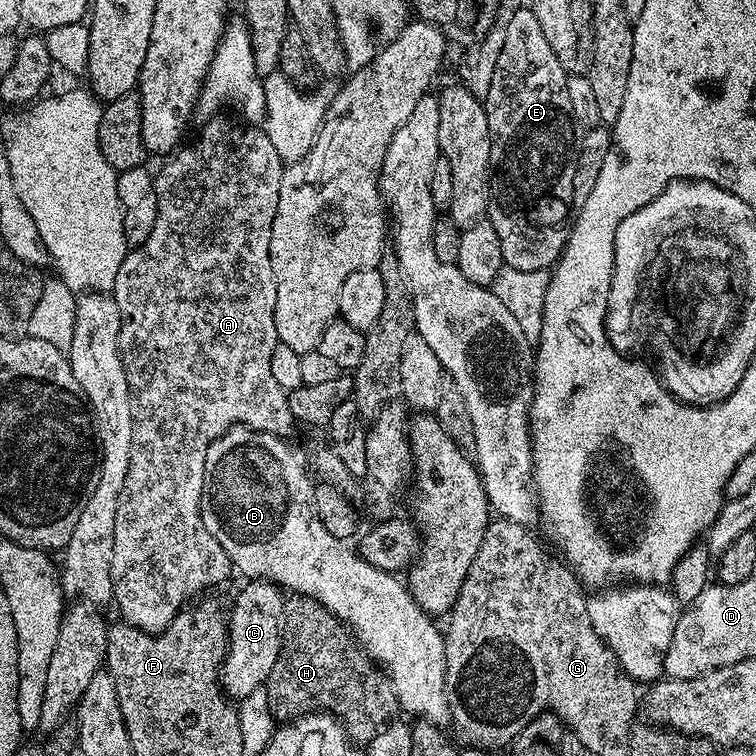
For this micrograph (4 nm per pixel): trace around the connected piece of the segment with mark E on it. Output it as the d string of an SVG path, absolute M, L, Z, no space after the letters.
M531 7L519 8L506 22L506 42L502 42L502 54L498 54L490 90L482 98L490 126L492 163L492 197L486 219L498 230L505 265L514 270L551 269L568 240L570 217L574 212L574 170L580 149L578 125L567 89L568 78L569 73L565 72L562 62L558 62L550 42L546 42L546 34L542 34L542 26L538 18L534 18Z

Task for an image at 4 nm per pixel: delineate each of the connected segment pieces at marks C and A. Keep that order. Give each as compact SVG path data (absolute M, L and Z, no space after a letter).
M252 578L236 596L236 605L231 605L228 617L228 653L224 655L224 666L220 683L233 701L244 700L254 690L265 687L274 662L278 662L282 621L286 596L270 580Z
M224 118L209 119L205 123L208 125L201 130L200 137L189 148L181 147L161 163L165 164L161 166L160 172L155 173L158 218L154 218L154 230L150 230L150 238L146 238L146 242L135 245L128 251L110 293L120 311L120 353L126 370L126 382L132 395L133 447L130 474L126 474L126 486L122 486L118 514L114 514L112 594L114 604L120 607L119 619L123 623L153 634L166 630L179 612L183 612L186 606L207 593L204 592L207 588L218 587L234 572L226 550L218 546L218 538L211 536L202 522L200 507L208 447L219 436L237 426L269 432L281 438L288 438L292 428L297 427L295 418L290 414L288 392L278 386L274 382L274 374L270 374L270 354L274 354L278 343L274 326L274 302L278 298L278 290L274 282L274 266L270 262L270 230L274 226L274 214L278 210L278 190L282 186L286 161L278 158L276 144L270 142L263 127L231 124L228 120L220 119Z

